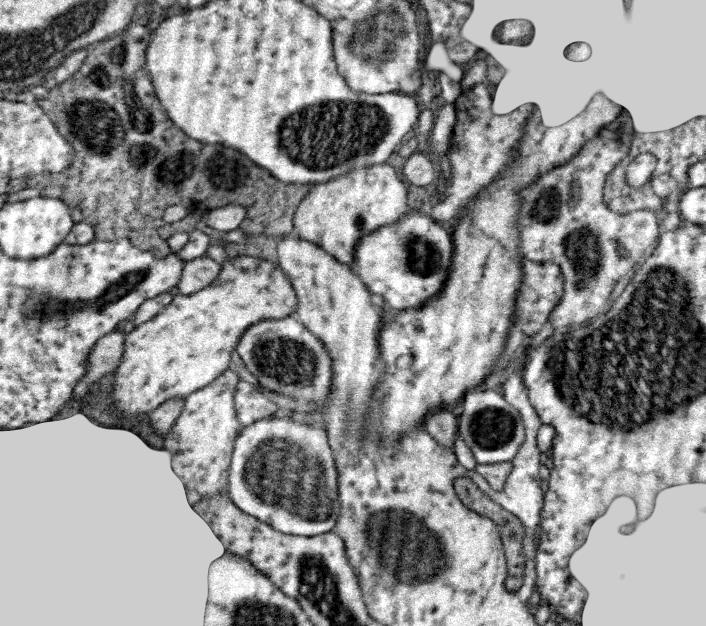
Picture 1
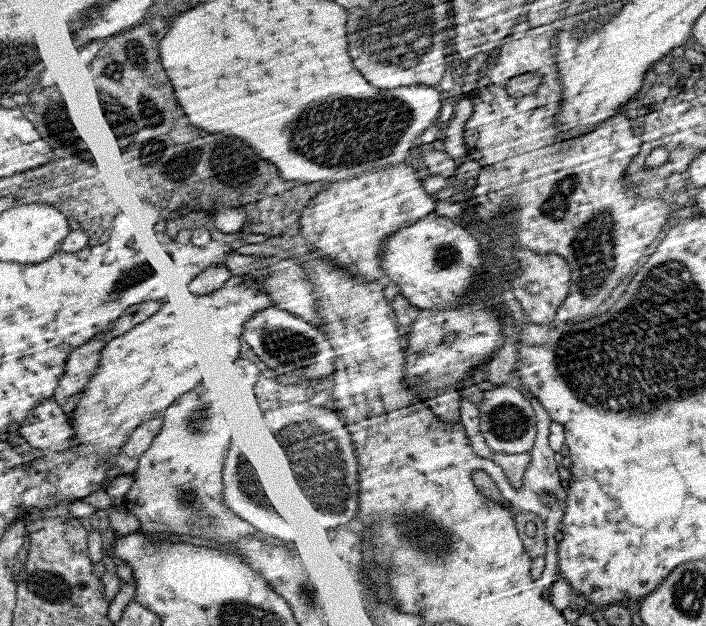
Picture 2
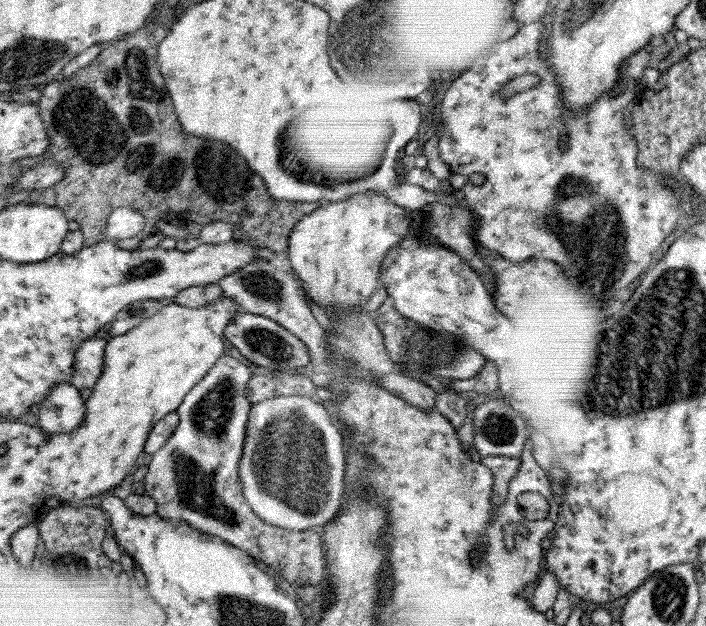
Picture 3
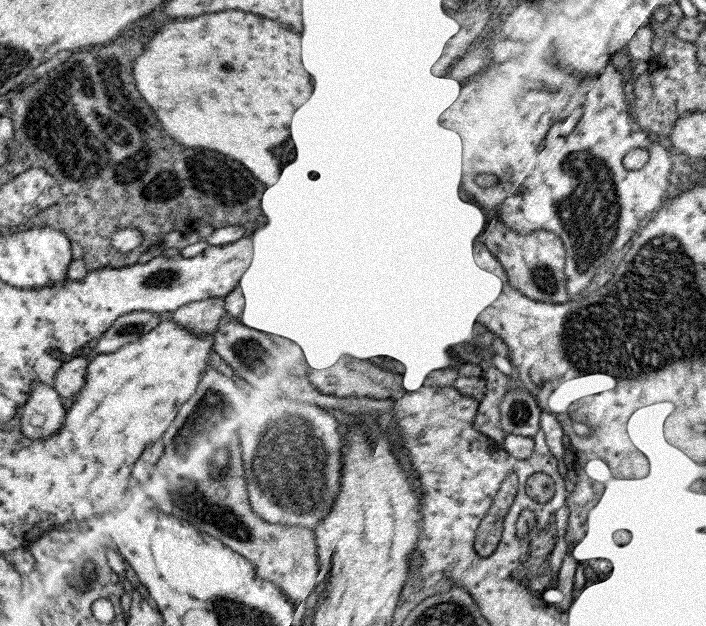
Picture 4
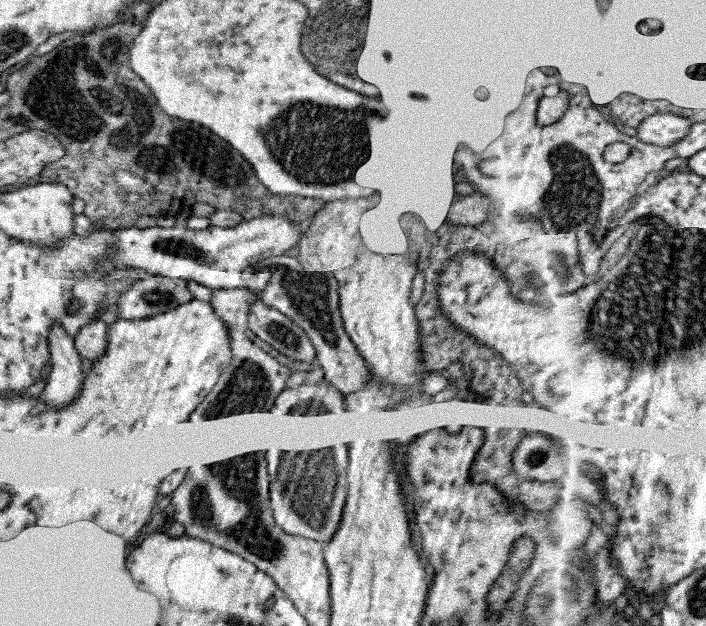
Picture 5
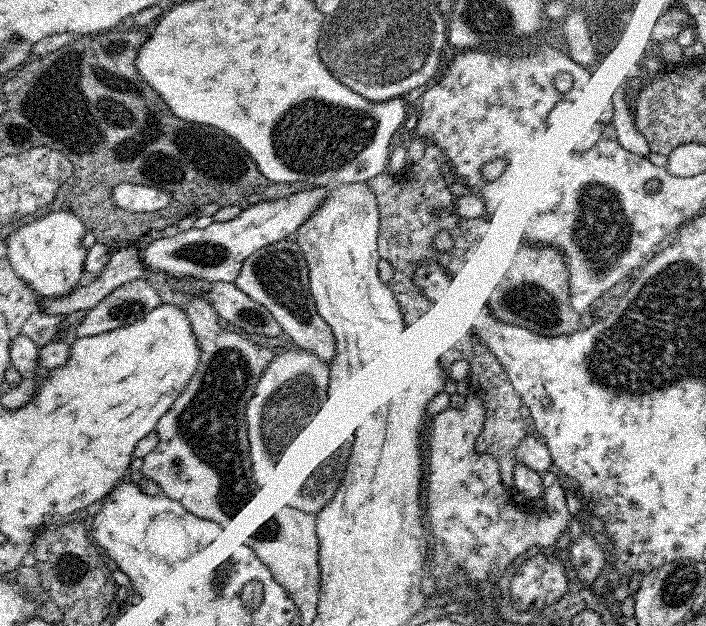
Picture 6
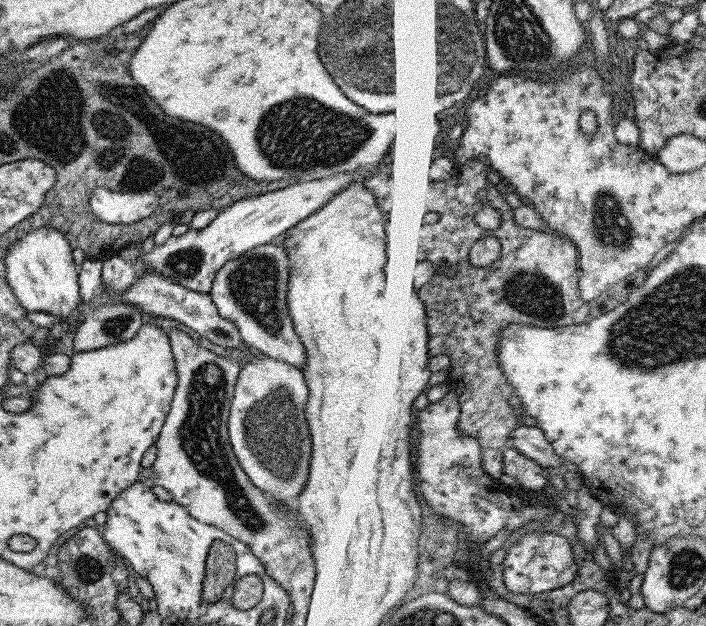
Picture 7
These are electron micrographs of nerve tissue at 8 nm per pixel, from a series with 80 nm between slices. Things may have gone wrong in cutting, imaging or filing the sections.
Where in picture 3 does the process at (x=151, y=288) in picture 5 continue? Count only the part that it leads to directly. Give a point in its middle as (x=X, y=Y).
(x=141, y=311)

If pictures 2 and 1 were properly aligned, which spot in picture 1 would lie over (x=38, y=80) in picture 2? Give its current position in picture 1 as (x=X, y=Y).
(x=51, y=74)

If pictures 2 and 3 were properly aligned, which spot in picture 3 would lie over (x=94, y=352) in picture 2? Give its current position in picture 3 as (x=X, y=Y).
(x=107, y=347)

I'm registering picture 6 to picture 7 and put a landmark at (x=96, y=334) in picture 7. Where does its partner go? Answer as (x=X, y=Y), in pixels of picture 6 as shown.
(x=98, y=322)

